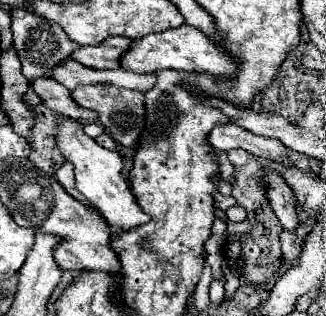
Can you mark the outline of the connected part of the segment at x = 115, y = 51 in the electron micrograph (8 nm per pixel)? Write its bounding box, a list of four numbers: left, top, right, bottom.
[72,36,132,68]

